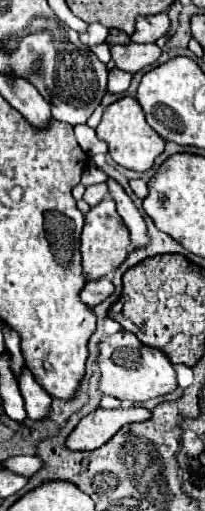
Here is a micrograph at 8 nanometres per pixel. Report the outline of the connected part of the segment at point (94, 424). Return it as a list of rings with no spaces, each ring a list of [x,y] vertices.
[[[119,408],[119,410],[95,410],[85,416],[79,426],[69,434],[67,448],[71,450],[93,450],[107,444],[125,424],[145,422],[151,418],[147,408]]]

